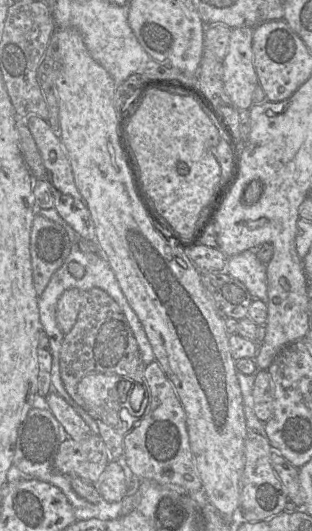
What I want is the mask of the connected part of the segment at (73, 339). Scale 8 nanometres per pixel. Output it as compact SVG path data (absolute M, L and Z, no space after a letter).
M92 288L88 291L84 291L77 321L71 331L64 336L60 352L59 365L61 379L65 386L65 389L73 398L73 400L96 421L99 429L99 436L104 441L109 455L113 459L123 458L124 435L106 424L94 410L89 410L86 407L85 403L82 401L83 398L77 392L77 385L84 376L93 373L110 373L119 375L121 377L120 382L118 383L119 386L122 382L132 380L132 382L138 383L139 385L143 386L145 394L147 393L144 382L144 370L146 365L142 360L137 341L122 309L116 303L116 301L104 290L100 288Z

